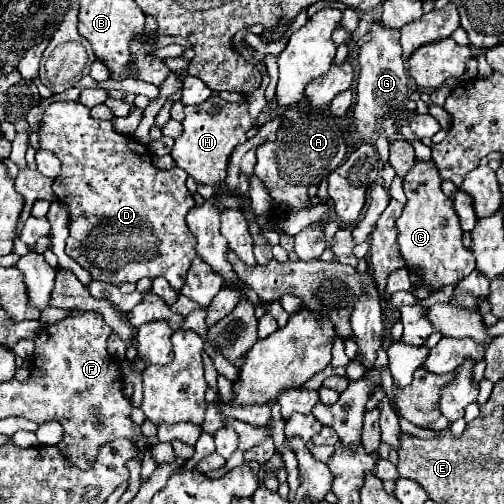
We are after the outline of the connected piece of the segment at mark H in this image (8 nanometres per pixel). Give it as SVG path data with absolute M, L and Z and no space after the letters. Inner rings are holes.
M211 95L207 101L199 103L199 105L191 105L185 107L185 119L183 119L183 133L175 139L175 145L171 149L171 157L175 159L175 165L181 167L189 177L193 177L197 183L203 185L217 185L225 179L225 167L227 167L227 159L231 155L231 151L239 145L245 143L247 137L245 133L253 127L253 121L247 113L247 103L237 105L237 103L229 103L217 95Z

